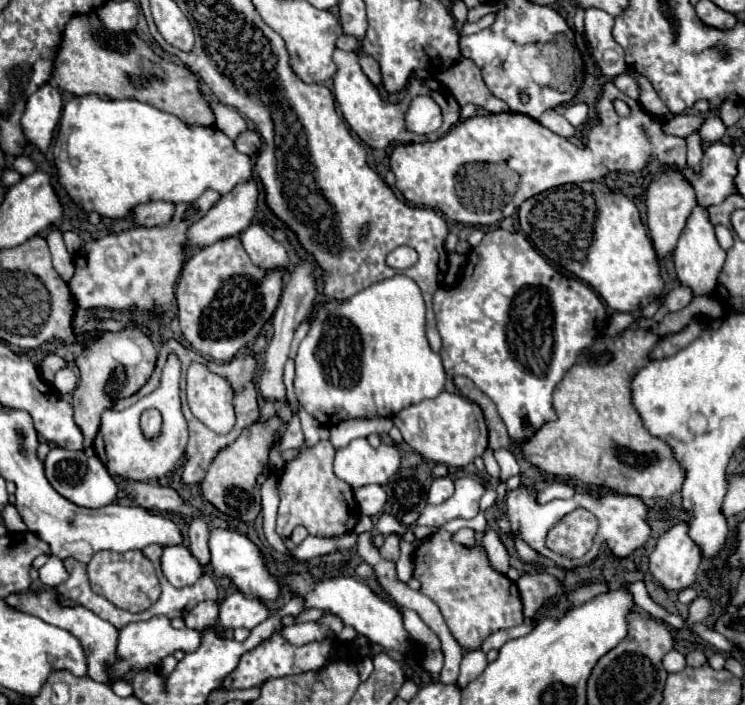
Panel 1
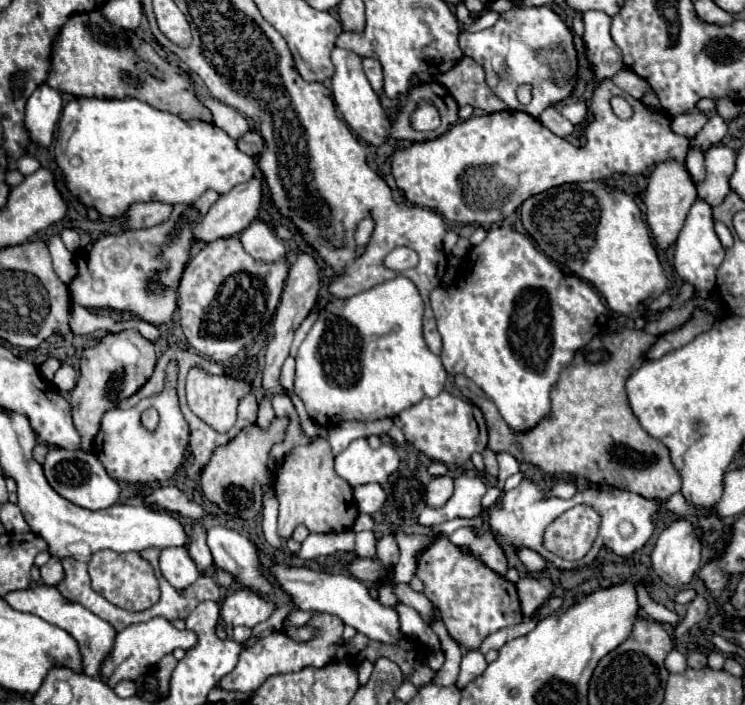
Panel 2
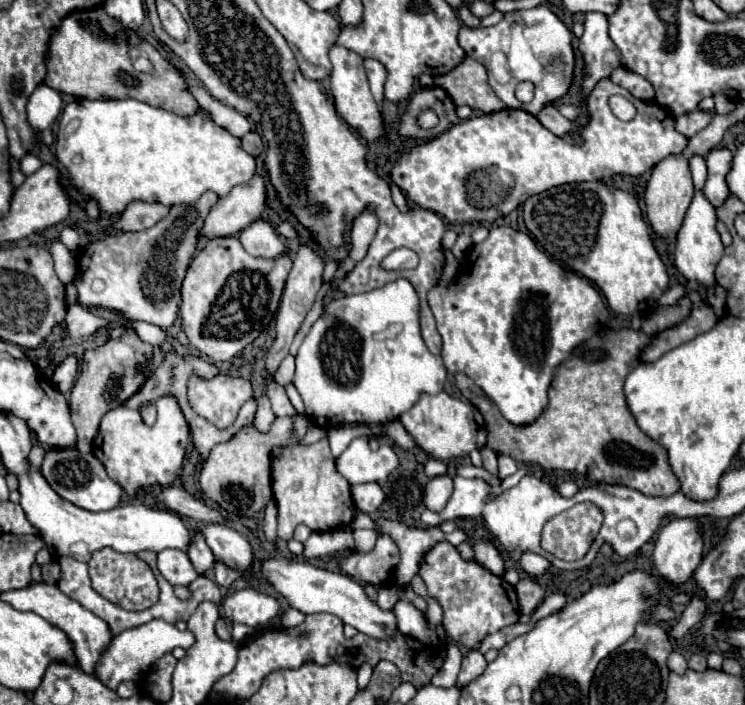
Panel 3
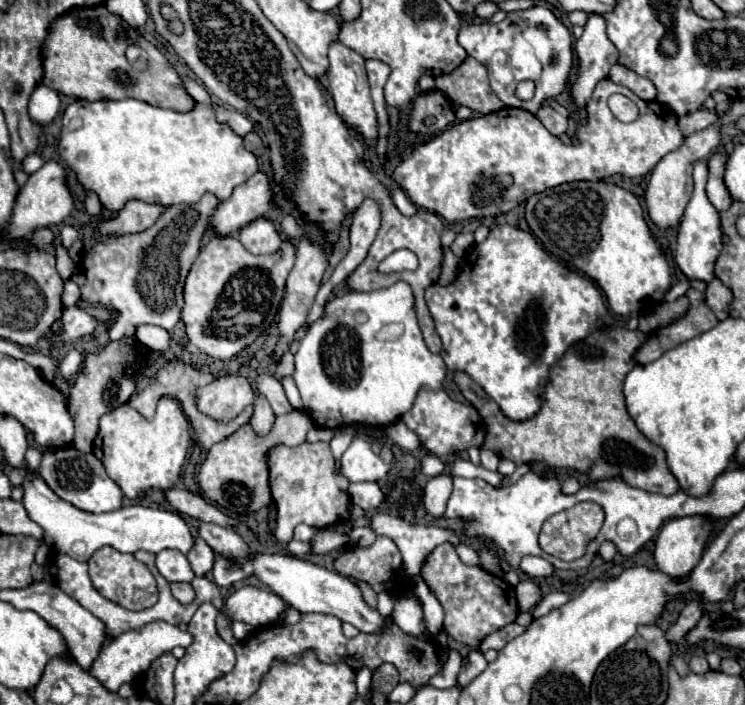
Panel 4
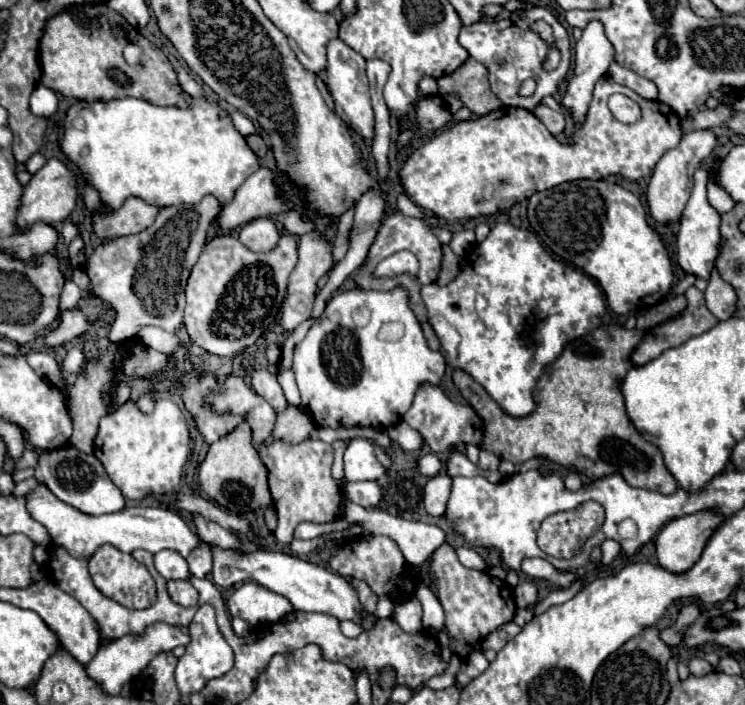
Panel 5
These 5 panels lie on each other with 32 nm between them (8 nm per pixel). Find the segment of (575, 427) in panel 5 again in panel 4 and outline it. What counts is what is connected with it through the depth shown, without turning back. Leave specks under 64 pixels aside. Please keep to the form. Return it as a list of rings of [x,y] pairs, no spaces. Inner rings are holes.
[[[614,328],[594,332],[582,340],[582,348],[580,342],[574,344],[552,368],[540,412],[526,422],[508,420],[468,374],[456,372],[454,380],[486,422],[484,448],[494,450],[498,456],[510,458],[516,464],[542,462],[550,468],[576,470],[592,480],[620,476],[632,488],[670,496],[680,486],[666,464],[666,454],[636,428],[622,394],[624,376],[636,366],[634,354],[644,340],[646,334],[640,330]]]

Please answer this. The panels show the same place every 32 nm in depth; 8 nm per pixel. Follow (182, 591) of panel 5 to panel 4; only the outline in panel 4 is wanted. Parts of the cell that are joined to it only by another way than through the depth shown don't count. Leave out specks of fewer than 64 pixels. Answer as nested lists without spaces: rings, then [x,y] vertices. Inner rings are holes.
[[[170,584],[170,586],[172,586],[172,594],[178,602],[190,604],[194,600],[194,590],[190,584]]]

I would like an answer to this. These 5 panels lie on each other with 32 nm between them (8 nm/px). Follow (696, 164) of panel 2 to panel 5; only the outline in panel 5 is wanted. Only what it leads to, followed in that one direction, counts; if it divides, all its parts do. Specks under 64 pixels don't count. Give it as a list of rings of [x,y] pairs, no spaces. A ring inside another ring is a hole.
[[[698,166],[694,172],[694,190],[692,196],[684,208],[684,214],[680,218],[680,230],[678,230],[678,254],[676,262],[678,266],[696,276],[696,278],[710,278],[710,272],[714,268],[716,256],[720,252],[720,214],[708,204],[706,198],[706,182],[708,182],[708,170],[704,166]]]

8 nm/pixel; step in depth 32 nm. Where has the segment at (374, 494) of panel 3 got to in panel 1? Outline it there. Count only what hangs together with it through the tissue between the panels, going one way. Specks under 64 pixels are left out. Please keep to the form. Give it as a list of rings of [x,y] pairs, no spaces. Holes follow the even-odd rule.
[[[368,484],[364,488],[358,488],[358,490],[354,490],[354,496],[356,496],[356,502],[364,516],[376,516],[384,510],[386,492],[378,484]]]

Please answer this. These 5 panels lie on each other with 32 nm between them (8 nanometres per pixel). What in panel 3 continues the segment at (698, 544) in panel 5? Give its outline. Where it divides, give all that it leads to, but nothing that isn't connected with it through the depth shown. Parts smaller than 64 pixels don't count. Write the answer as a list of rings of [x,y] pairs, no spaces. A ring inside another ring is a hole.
[[[676,518],[666,524],[652,554],[654,568],[672,586],[688,582],[702,562],[704,536],[700,524],[690,518]]]

